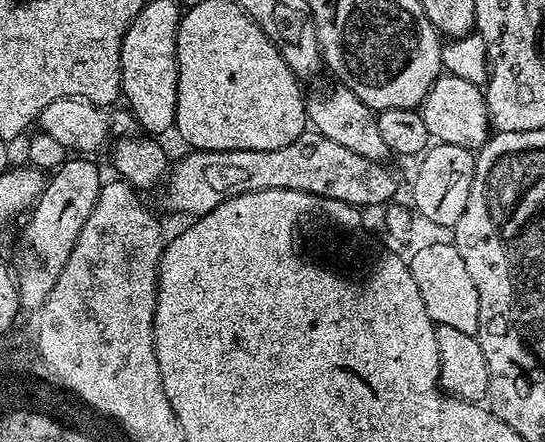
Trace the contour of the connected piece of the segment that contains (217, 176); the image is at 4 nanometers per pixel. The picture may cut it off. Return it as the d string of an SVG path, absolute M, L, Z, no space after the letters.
M306 131L287 147L275 151L207 151L195 149L172 162L164 186L165 197L173 209L190 213L190 218L202 217L219 203L235 195L268 189L290 189L313 193L326 201L346 201L348 205L381 205L394 200L397 181L388 164L363 159L355 151L347 151L339 143L331 143L327 135Z

